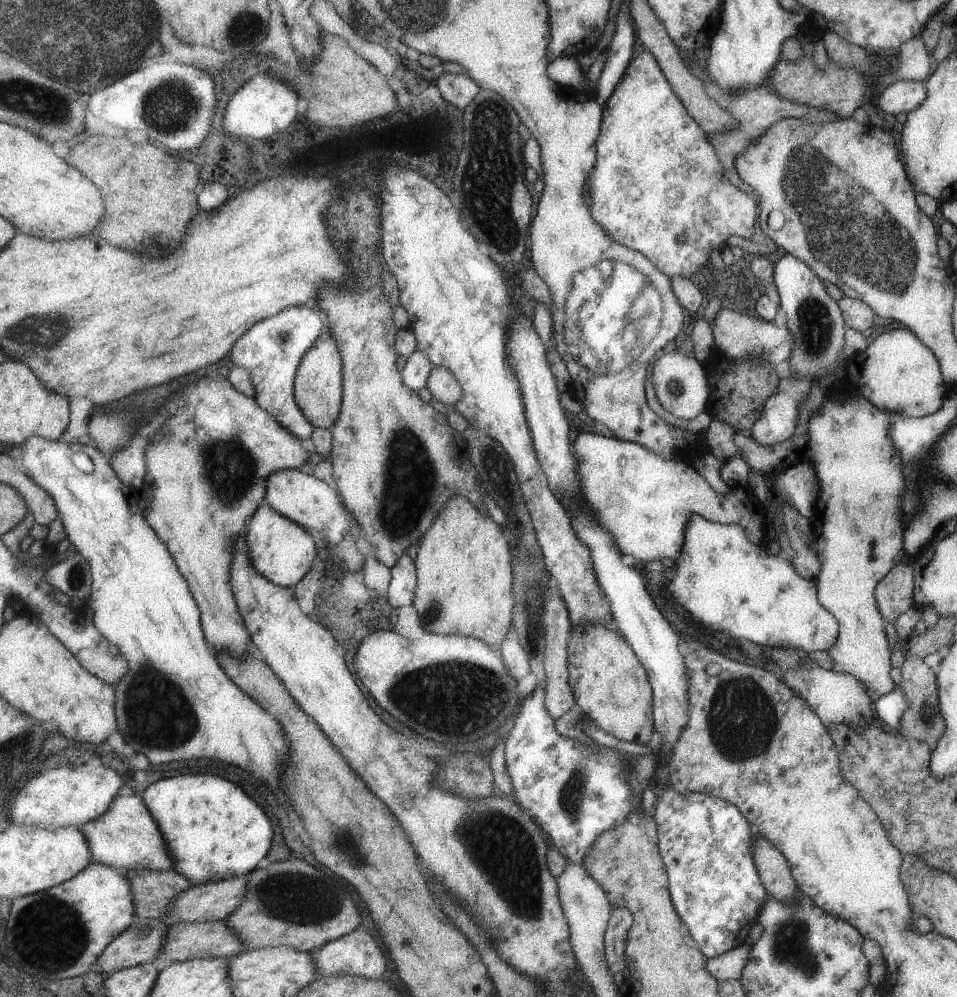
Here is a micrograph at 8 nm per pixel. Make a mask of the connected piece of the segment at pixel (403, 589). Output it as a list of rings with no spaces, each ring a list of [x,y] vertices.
[[[407,554],[391,569],[392,581],[389,586],[390,603],[397,609],[413,605],[418,585],[416,561]]]

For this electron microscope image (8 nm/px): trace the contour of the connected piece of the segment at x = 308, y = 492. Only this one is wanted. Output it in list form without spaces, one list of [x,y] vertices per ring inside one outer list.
[[[285,469],[274,472],[266,482],[266,499],[276,511],[284,514],[293,522],[298,522],[307,530],[317,530],[322,533],[328,559],[337,563],[342,569],[361,571],[366,562],[366,556],[359,542],[362,533],[352,512],[343,502],[339,490],[329,488],[327,482],[315,478],[313,474],[305,474],[299,469]]]

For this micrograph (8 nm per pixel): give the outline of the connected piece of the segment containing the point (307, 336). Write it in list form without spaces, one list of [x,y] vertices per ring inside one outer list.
[[[294,306],[275,316],[259,321],[252,326],[236,343],[231,352],[235,365],[247,367],[253,375],[258,403],[275,415],[275,418],[298,439],[309,443],[315,425],[303,414],[296,401],[295,381],[300,364],[307,351],[311,350],[323,334],[323,320],[319,308]]]

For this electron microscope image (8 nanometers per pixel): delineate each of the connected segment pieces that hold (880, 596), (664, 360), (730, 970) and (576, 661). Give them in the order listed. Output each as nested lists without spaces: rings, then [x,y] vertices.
[[[907,556],[878,580],[874,588],[874,597],[880,615],[884,620],[894,623],[895,619],[914,605],[914,570],[912,559]]]
[[[666,351],[651,366],[651,382],[654,394],[663,409],[669,414],[691,420],[706,408],[709,397],[709,383],[704,368],[693,356],[684,356],[683,352]]]
[[[741,944],[717,957],[707,958],[706,970],[719,981],[725,979],[738,980],[741,969],[747,962],[750,945]]]
[[[583,623],[573,627],[566,644],[568,683],[575,706],[617,740],[645,745],[654,731],[653,691],[646,669],[613,627]]]

